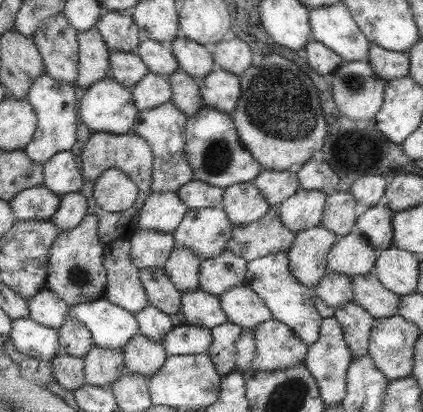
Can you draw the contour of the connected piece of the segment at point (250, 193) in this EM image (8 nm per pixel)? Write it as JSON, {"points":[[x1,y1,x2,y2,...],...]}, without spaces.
{"points":[[253,182,234,184,224,189,220,206,233,226,251,224,262,218,271,207]]}

